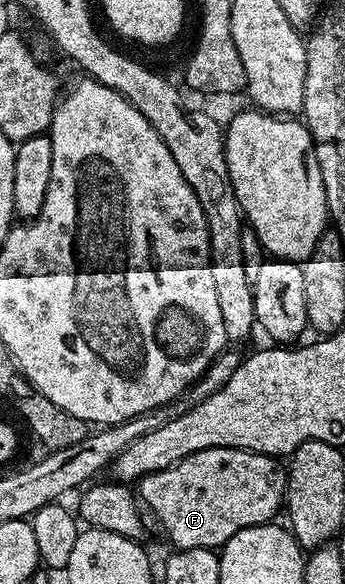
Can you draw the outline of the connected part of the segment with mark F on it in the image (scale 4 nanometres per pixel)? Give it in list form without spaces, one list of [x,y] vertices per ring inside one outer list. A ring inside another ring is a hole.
[[[203,449],[170,469],[139,478],[138,497],[160,520],[176,551],[219,550],[244,529],[267,525],[286,501],[286,477],[277,458],[244,449]]]

